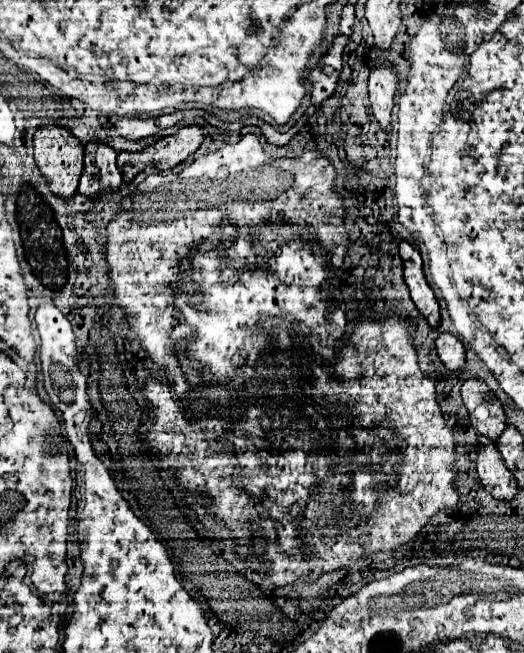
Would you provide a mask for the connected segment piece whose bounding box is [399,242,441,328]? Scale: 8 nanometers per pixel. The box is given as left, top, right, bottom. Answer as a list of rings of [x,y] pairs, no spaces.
[[[401,242],[399,244],[399,254],[403,258],[405,282],[407,282],[409,290],[411,290],[411,300],[415,302],[415,306],[423,314],[423,318],[429,322],[429,326],[437,328],[439,322],[441,322],[439,304],[437,304],[437,298],[435,298],[431,286],[425,280],[419,250],[415,246],[411,246],[409,242]]]

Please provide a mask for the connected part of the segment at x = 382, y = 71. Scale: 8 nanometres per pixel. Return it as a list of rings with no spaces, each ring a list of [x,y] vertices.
[[[375,68],[369,76],[369,100],[375,120],[383,130],[389,128],[393,98],[397,92],[397,74],[391,68]]]

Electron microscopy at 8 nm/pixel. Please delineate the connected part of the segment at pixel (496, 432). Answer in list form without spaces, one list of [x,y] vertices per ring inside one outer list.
[[[465,380],[461,386],[461,398],[467,406],[473,428],[481,436],[495,442],[507,428],[505,410],[497,400],[497,396],[489,390],[485,382]]]

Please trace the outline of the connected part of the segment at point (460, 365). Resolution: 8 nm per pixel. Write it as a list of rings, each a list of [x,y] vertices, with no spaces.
[[[441,334],[437,338],[437,356],[451,372],[465,368],[465,348],[453,334]]]

